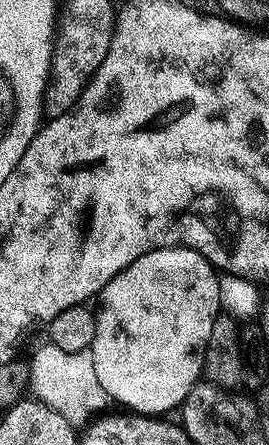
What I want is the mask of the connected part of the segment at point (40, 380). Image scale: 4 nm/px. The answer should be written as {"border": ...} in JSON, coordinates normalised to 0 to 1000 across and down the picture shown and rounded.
{"border":[[[167,769],[108,804],[112,888],[152,906],[175,908],[219,926],[238,942],[275,957],[327,951],[368,924],[405,892],[357,843],[342,784],[309,791],[245,791],[212,775]]]}

